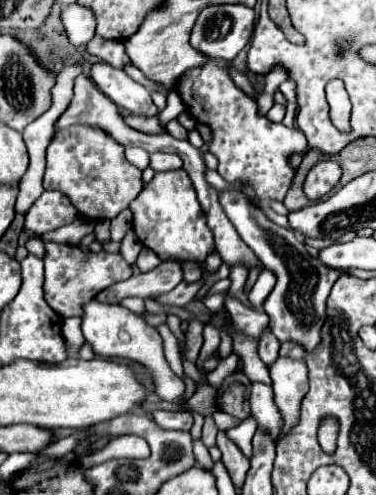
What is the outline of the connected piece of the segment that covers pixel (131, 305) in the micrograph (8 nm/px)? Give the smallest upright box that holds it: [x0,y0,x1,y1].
[119,298,145,316]

